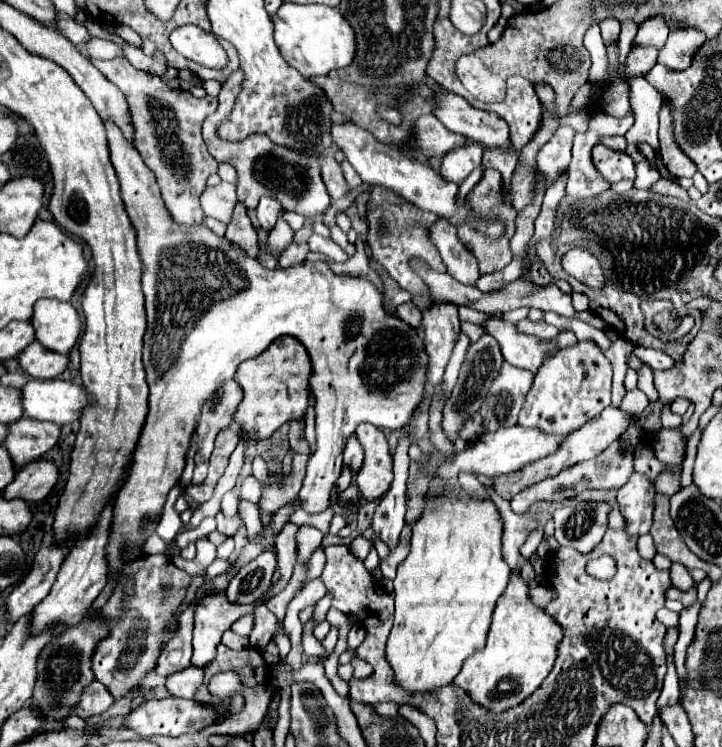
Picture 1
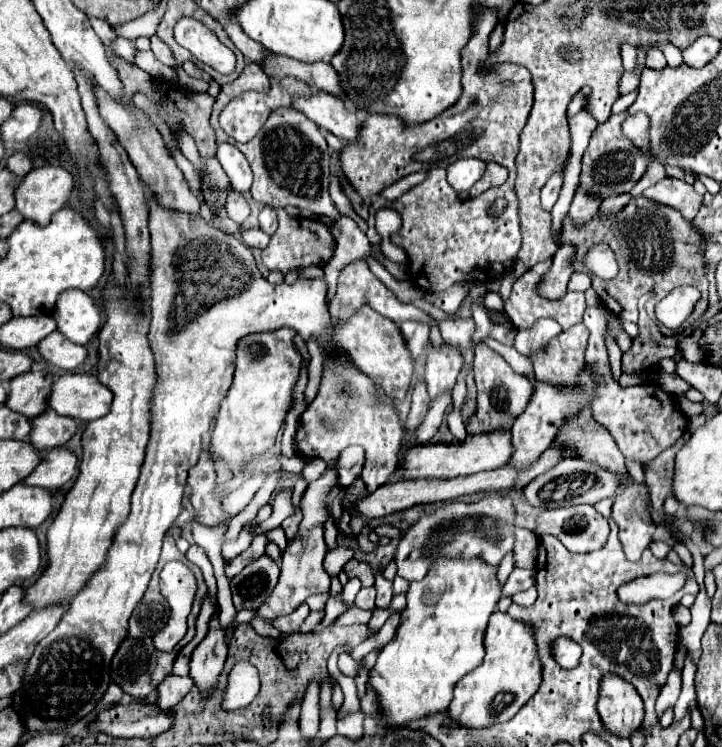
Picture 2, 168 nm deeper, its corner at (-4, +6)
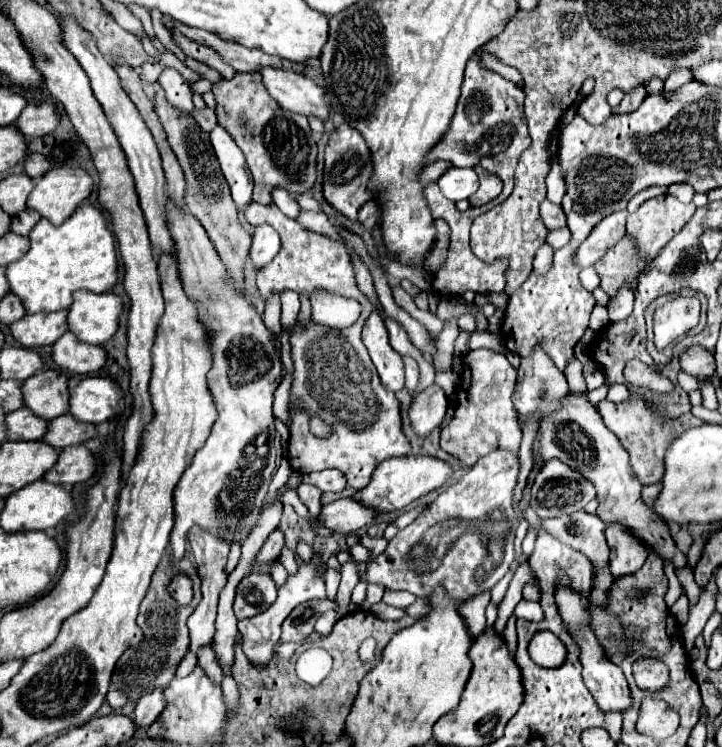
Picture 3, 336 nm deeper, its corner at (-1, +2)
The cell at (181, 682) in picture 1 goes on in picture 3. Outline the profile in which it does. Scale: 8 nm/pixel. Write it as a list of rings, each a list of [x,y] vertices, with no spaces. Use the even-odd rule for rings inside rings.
[[[151,691],[147,695],[143,695],[137,705],[135,705],[135,711],[131,715],[133,723],[137,725],[137,729],[147,729],[153,719],[157,719],[157,713],[161,713],[161,707],[165,707],[165,699],[161,695],[161,691]]]

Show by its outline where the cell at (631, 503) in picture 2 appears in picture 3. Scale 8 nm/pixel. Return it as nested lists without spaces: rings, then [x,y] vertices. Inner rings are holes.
[[[607,527],[607,545],[611,553],[611,573],[615,579],[637,573],[649,555],[649,551],[645,551],[633,535],[625,535],[621,527]]]

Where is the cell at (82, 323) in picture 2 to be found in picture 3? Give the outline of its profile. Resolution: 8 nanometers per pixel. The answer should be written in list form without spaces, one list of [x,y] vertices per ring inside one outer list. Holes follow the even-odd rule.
[[[77,291],[69,307],[69,331],[85,343],[103,345],[119,327],[123,299],[113,293]]]

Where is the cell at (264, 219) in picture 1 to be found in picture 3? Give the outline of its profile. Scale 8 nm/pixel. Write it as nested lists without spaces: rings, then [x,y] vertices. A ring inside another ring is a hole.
[[[267,225],[257,227],[253,233],[253,243],[249,247],[249,257],[255,271],[261,271],[263,267],[267,267],[279,249],[281,249],[281,243],[279,243],[277,231],[273,231]]]

